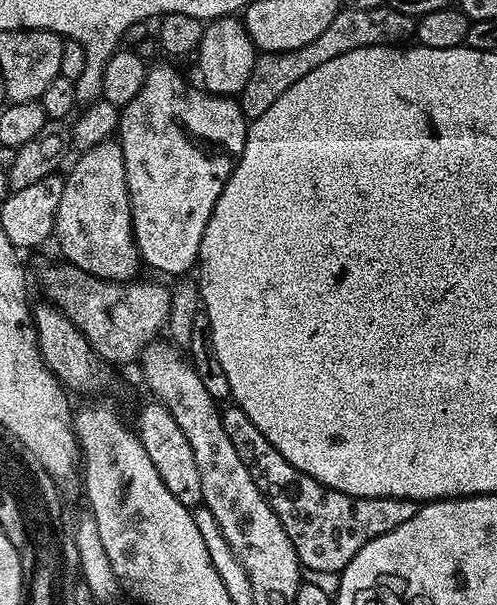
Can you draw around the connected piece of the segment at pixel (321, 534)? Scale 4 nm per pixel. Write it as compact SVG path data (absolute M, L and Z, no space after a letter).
M230 404L222 410L224 432L228 432L228 440L240 452L240 460L244 460L244 468L256 480L256 488L264 496L266 503L276 512L280 524L284 524L284 532L288 532L288 540L292 540L292 548L296 548L299 563L305 569L339 573L368 544L368 540L376 540L376 536L384 536L384 532L392 532L392 528L400 528L418 511L419 503L407 498L357 498L344 492L336 492L300 472L300 468L292 468L272 444L248 420L248 416L240 407Z

